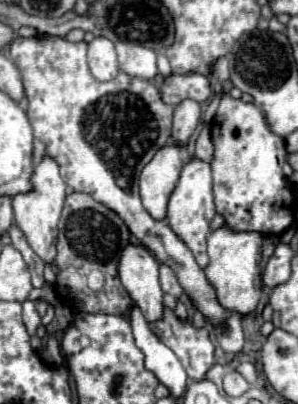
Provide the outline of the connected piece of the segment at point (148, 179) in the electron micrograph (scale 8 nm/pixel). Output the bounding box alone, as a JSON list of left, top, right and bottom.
[141,145,183,219]

